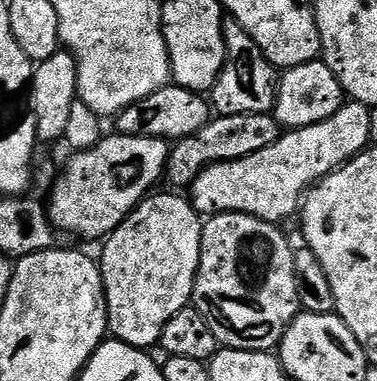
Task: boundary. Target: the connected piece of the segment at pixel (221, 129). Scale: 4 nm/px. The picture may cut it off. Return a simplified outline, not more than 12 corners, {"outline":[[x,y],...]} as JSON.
{"outline":[[274,113],[212,117],[170,147],[166,181],[277,144]]}

